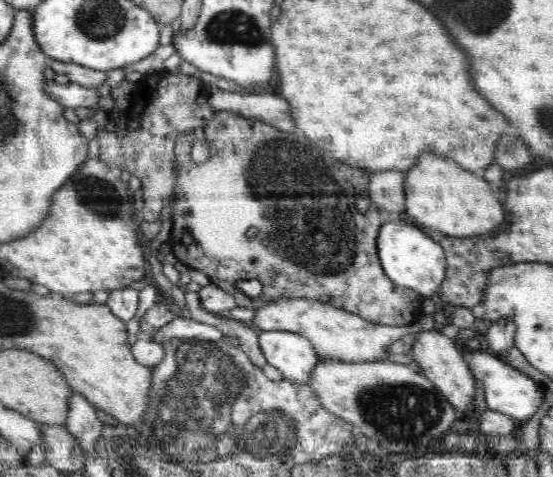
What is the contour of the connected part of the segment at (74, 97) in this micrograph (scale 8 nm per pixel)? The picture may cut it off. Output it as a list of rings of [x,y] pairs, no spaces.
[[[45,81],[44,92],[50,94],[64,106],[68,113],[77,107],[91,107],[98,105],[100,93],[96,87],[89,88],[81,86],[78,83],[68,82],[67,84],[58,84],[55,81]]]

